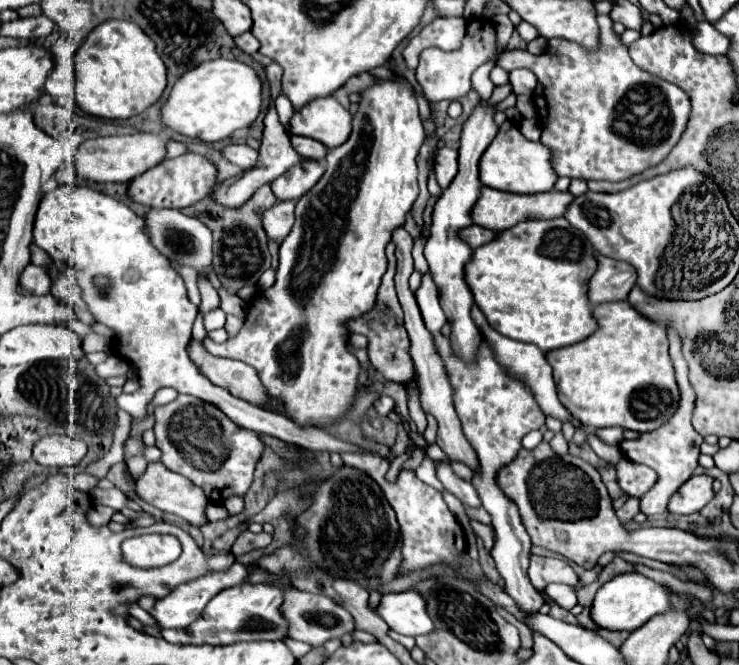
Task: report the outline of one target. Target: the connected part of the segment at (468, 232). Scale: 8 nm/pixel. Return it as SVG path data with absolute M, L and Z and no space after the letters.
M473 226L473 228L465 228L465 232L463 232L461 236L465 236L465 242L475 250L475 248L479 248L479 246L495 240L497 232L487 230L487 228L483 228L483 226Z

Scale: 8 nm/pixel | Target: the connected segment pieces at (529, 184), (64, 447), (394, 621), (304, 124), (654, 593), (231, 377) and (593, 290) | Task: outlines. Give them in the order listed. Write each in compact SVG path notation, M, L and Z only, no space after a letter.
M507 120L499 128L495 140L485 150L485 156L481 156L481 182L489 188L515 194L549 192L557 182L557 174L553 168L553 152L541 142L527 140L519 132L519 128L511 120Z
M45 436L33 446L33 460L47 468L73 468L87 454L87 444L69 436Z
M411 590L383 594L375 612L399 634L421 636L433 630L433 622L425 612L425 600Z
M335 98L313 100L305 112L295 112L291 120L291 134L309 136L327 148L337 148L351 134L351 112Z
M637 572L619 574L597 590L593 606L591 606L591 618L603 630L615 630L615 632L629 630L631 632L635 628L641 628L655 614L667 612L669 610L669 594L671 594L669 588L653 582L651 578L647 578L643 574L637 574Z
M197 338L189 340L187 354L205 378L229 390L233 396L249 400L253 406L261 406L265 402L269 402L273 408L279 406L275 400L269 400L269 396L265 396L265 388L261 388L261 380L257 380L255 370L249 368L245 362L213 356L211 352L205 350L203 342Z
M597 256L597 272L589 280L589 300L593 306L603 302L627 300L627 294L637 282L637 272L631 264L613 258Z

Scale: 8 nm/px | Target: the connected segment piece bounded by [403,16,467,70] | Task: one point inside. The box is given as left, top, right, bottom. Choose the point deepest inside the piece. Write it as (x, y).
(446, 33)

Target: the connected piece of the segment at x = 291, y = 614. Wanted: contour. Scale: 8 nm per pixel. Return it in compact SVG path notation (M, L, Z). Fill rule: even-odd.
M291 586L283 588L283 596L285 596L285 600L281 604L281 614L289 624L289 628L287 628L289 638L307 642L311 646L319 646L331 638L341 638L343 634L355 630L355 622L353 622L351 612L347 612L343 606L339 606L337 602L333 602L327 596L301 592L301 590L291 588Z

